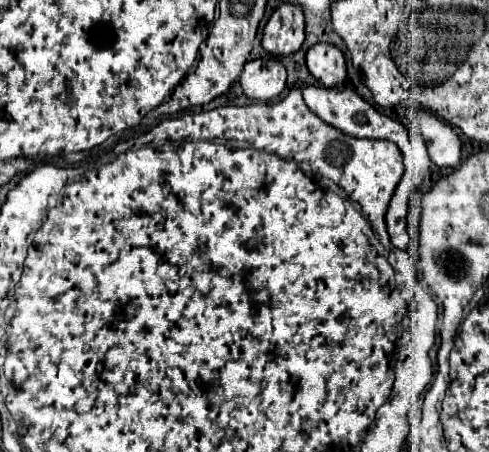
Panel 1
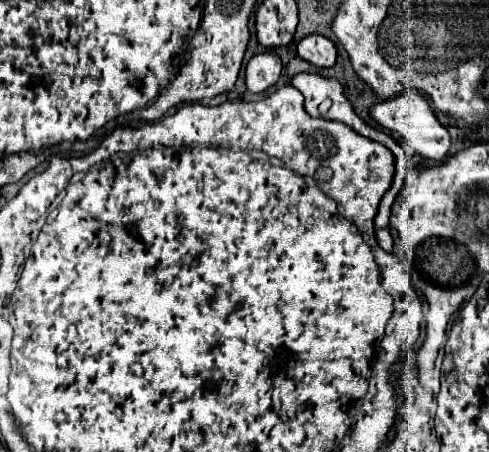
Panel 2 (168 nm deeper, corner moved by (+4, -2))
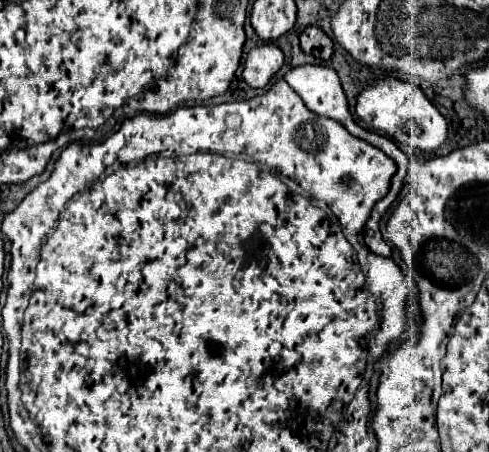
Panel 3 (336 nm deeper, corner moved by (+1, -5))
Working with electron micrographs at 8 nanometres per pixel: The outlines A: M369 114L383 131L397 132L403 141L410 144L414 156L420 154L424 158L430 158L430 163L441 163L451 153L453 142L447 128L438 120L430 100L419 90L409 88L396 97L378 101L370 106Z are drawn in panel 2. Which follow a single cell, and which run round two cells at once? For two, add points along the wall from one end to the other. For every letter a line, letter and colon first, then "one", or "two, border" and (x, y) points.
A: one

